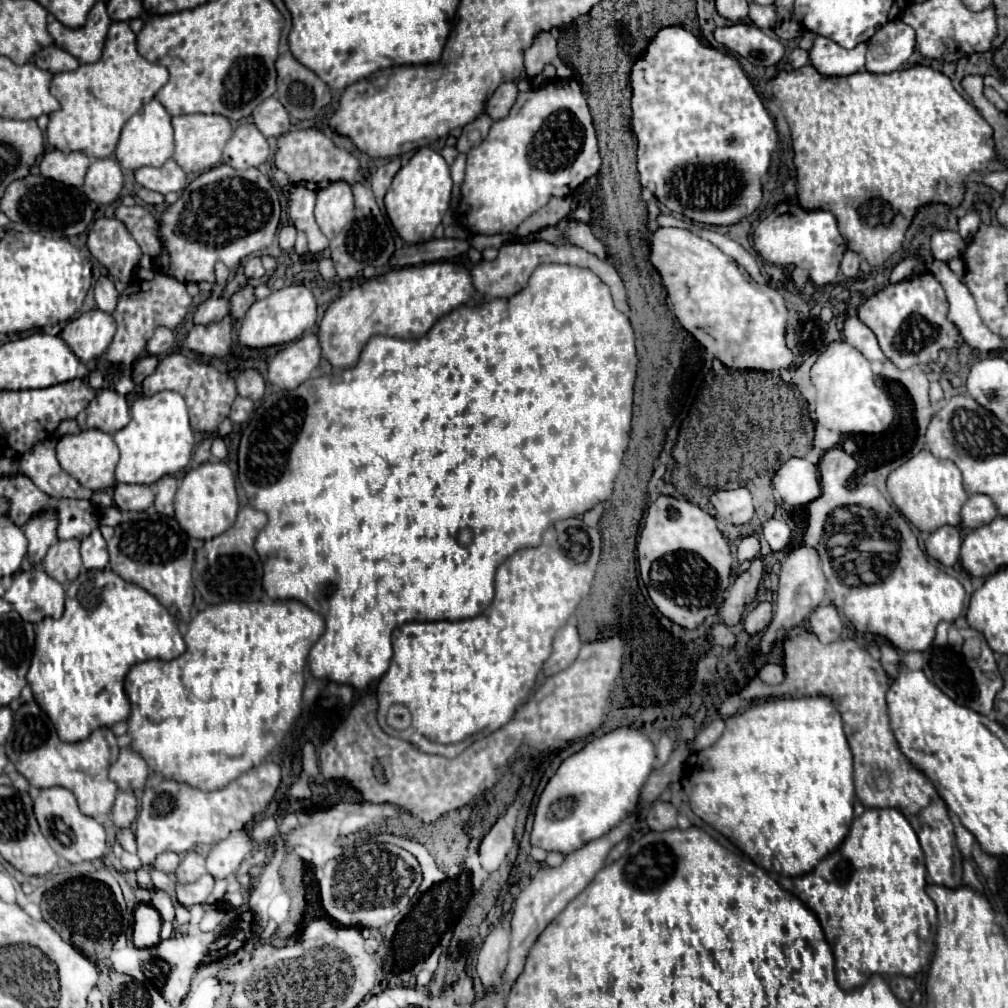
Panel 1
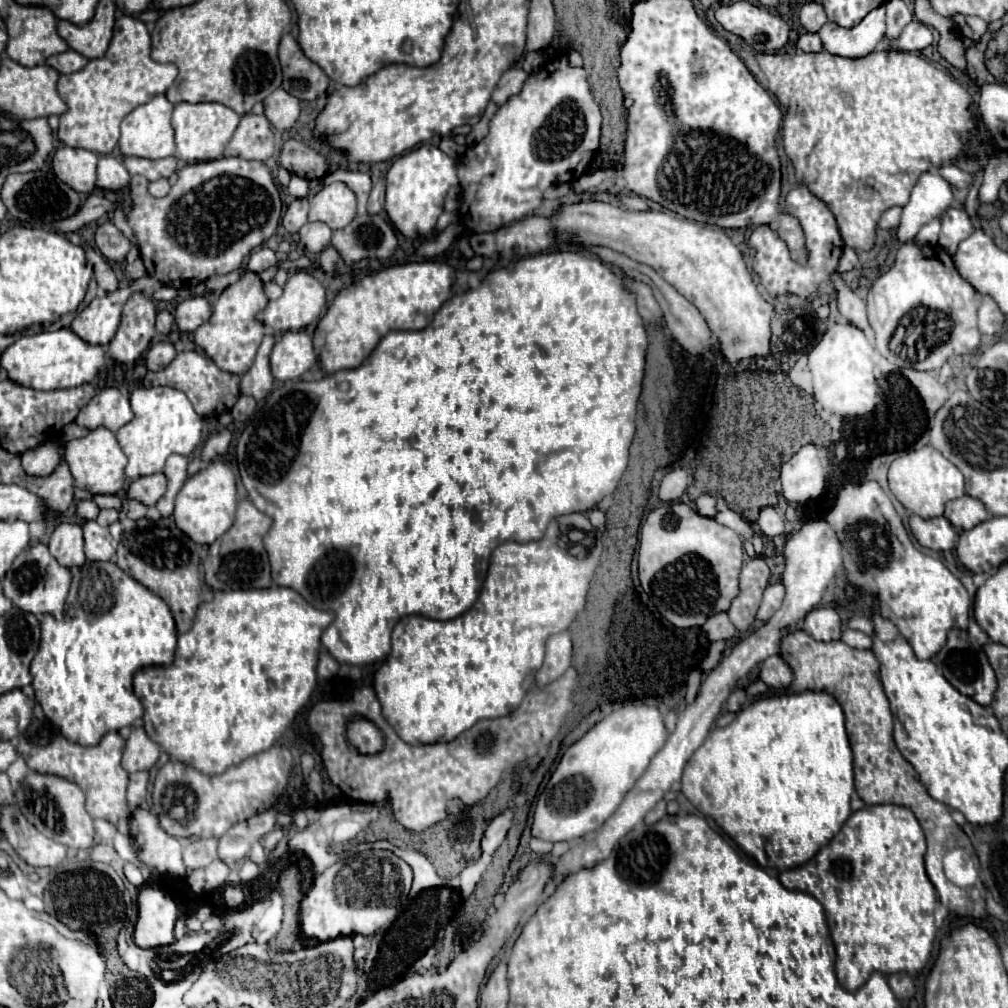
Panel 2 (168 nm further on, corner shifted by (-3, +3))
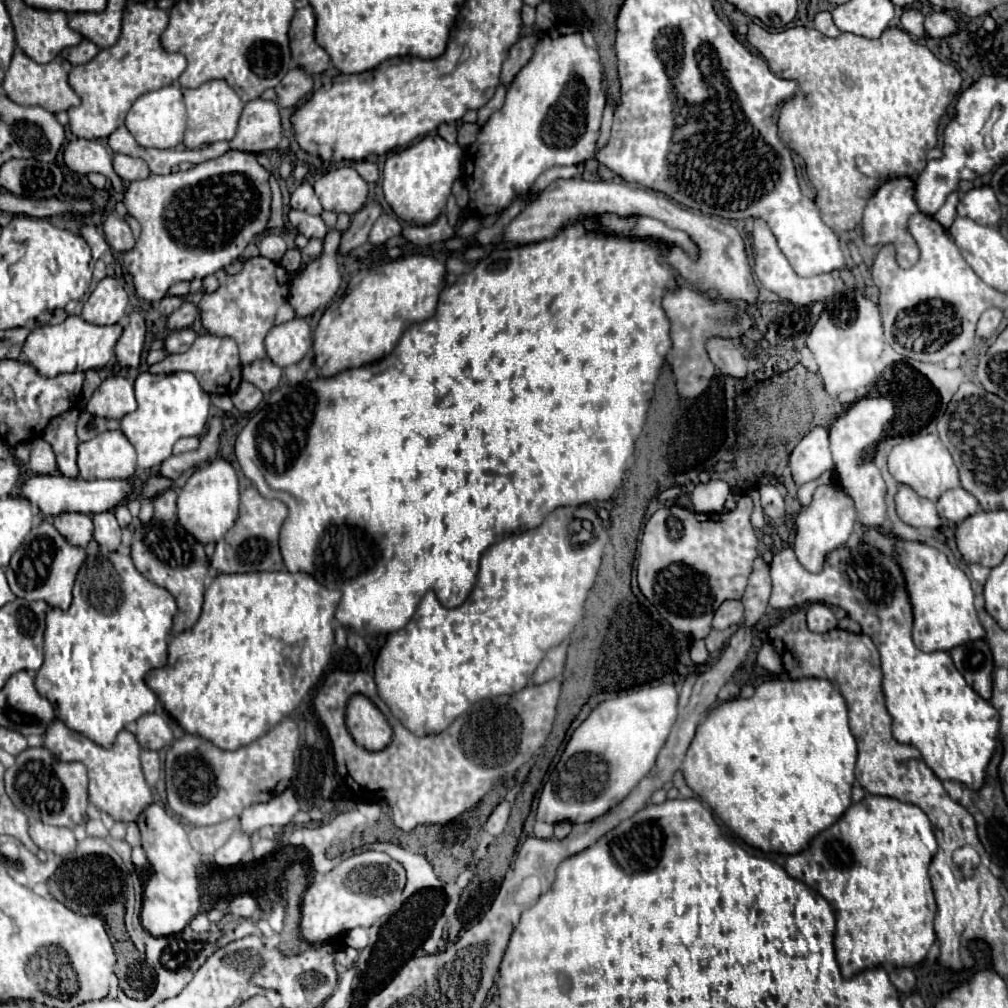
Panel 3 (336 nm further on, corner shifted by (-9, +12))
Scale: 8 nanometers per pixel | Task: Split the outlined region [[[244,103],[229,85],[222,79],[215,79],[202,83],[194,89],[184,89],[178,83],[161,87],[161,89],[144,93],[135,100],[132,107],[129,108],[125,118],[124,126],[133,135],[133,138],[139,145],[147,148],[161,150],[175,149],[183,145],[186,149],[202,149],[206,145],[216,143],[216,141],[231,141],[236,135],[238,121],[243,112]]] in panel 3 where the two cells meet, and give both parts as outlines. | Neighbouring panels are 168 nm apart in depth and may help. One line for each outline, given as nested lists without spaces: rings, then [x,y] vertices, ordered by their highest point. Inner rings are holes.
[[[222,79],[202,83],[194,89],[182,90],[186,105],[186,128],[183,146],[186,149],[202,149],[216,141],[231,141],[236,135],[238,121],[243,112],[244,103],[229,85]]]
[[[174,83],[141,95],[129,108],[124,126],[142,147],[161,150],[180,147],[186,128],[186,105],[180,85]]]

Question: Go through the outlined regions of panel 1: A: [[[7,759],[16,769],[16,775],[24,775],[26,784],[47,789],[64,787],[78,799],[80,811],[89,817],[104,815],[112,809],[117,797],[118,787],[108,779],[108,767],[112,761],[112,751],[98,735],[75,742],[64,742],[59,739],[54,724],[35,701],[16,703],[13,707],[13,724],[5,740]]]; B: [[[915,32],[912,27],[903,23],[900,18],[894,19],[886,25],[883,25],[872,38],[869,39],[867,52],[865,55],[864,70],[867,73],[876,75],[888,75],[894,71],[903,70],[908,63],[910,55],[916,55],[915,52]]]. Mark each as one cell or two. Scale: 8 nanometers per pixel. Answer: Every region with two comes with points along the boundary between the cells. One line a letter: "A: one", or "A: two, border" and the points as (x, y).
A: one
B: one

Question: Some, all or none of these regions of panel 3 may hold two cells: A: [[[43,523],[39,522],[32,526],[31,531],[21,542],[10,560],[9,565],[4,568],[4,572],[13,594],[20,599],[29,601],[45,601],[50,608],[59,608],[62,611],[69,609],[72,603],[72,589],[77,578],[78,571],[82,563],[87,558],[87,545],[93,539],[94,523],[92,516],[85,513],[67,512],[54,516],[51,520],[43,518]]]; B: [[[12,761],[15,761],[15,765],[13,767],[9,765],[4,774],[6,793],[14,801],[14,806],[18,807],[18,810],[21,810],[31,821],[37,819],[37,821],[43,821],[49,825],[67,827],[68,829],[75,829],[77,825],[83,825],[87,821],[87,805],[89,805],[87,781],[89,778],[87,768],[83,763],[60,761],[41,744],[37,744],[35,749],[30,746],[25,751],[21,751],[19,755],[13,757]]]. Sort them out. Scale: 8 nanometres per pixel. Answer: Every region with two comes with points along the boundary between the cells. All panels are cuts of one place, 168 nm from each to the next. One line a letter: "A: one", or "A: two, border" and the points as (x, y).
A: two, border (51, 520), (54, 528), (70, 544), (85, 548)
B: one

